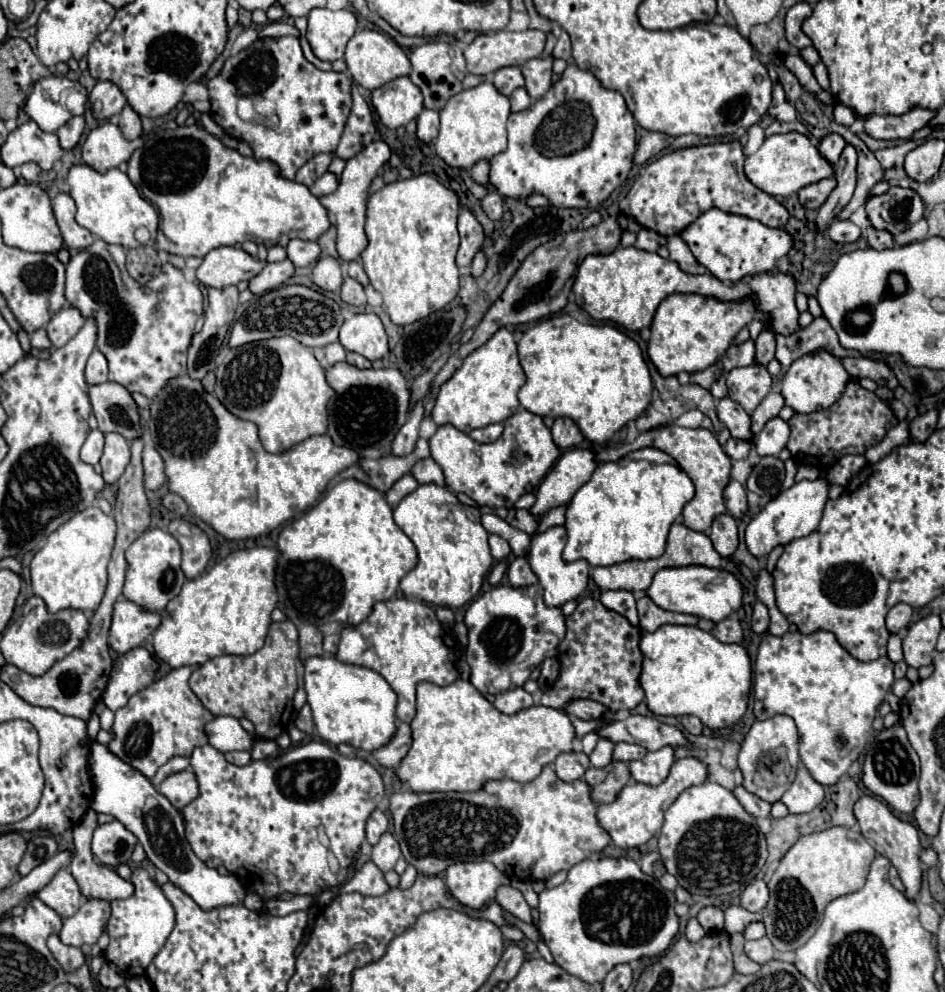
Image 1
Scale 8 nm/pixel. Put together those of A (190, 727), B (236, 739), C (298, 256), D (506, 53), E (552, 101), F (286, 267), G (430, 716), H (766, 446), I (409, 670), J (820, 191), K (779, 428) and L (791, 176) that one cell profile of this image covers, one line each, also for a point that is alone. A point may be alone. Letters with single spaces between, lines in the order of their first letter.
A
B
C
D
E
F
G
H K
I
J
L

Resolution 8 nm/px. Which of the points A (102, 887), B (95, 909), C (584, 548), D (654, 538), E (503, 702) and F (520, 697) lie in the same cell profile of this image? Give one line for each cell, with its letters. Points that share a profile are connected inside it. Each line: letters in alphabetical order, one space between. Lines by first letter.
A
B
C D
E F

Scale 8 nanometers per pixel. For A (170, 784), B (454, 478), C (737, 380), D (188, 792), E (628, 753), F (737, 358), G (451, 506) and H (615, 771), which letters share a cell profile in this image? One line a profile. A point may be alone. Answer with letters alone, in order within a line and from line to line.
A D
B
C
E
F
G
H

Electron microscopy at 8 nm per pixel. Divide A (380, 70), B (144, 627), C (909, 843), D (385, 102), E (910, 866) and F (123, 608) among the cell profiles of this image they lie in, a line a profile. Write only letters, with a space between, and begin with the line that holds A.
A
B F
C E
D

